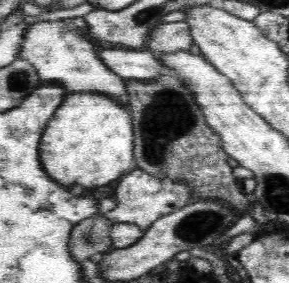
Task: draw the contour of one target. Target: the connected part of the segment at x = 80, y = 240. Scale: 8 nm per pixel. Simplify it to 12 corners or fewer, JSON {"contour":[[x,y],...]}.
{"contour":[[99,215],[70,231],[71,256],[82,262],[111,251],[113,221]]}

